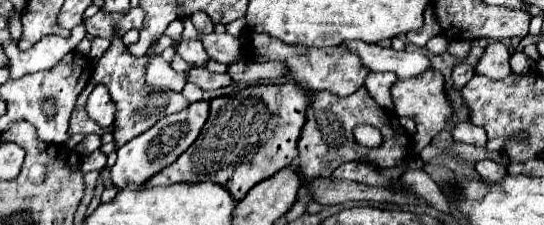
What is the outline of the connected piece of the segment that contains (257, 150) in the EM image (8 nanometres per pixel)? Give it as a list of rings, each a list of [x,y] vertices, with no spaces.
[[[288,80],[284,84],[246,86],[234,96],[210,100],[210,116],[196,142],[172,166],[156,174],[148,186],[208,180],[226,186],[236,200],[242,200],[254,184],[290,166],[298,156],[298,140],[306,122],[310,98],[312,94]]]

